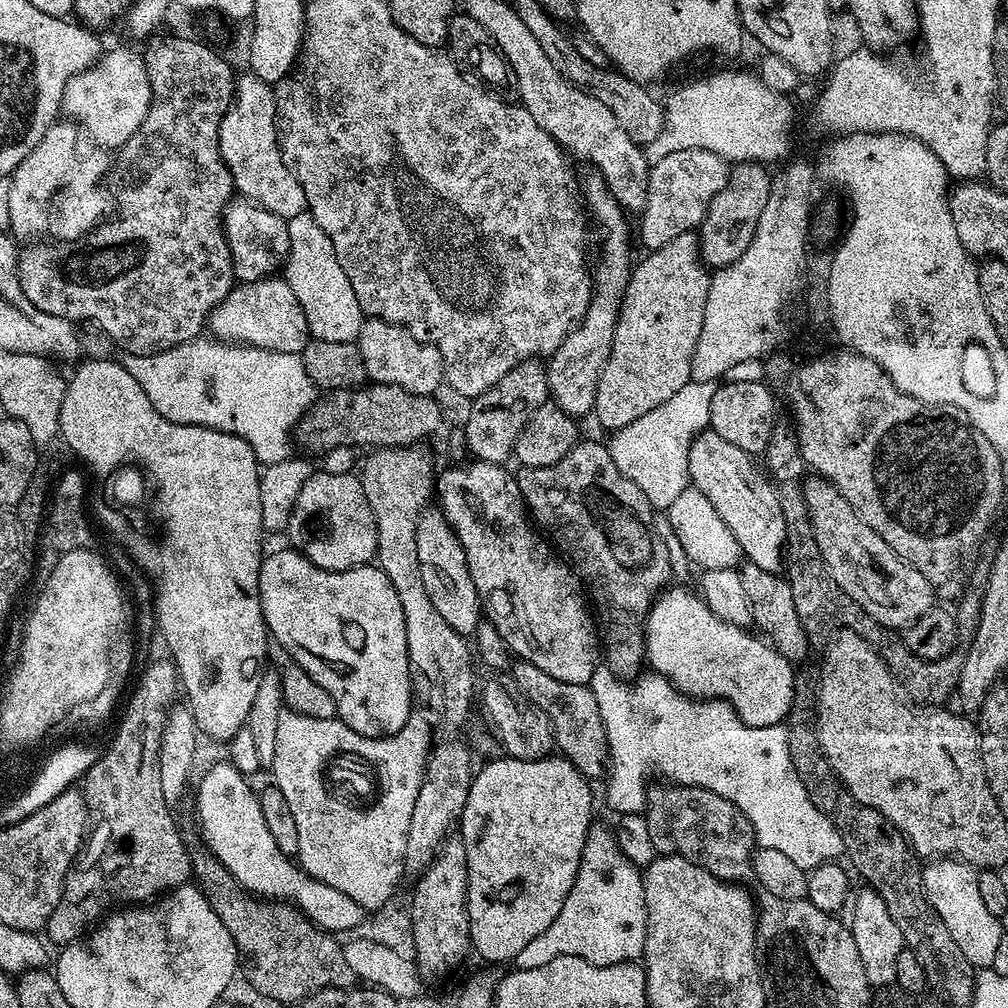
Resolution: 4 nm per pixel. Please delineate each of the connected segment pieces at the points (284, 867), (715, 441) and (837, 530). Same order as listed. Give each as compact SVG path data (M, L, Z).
M218 762L205 772L196 794L196 810L205 847L230 870L244 891L261 899L292 903L309 921L333 934L341 934L363 922L366 910L360 904L342 890L314 879L278 850L267 829L257 791L234 765Z
M705 430L693 438L690 446L689 481L691 487L697 488L702 494L706 494L706 498L712 503L718 518L722 518L722 522L726 524L730 534L734 534L747 563L762 566L762 570L767 572L779 573L782 568L782 549L785 547L783 512L779 506L777 489L768 485L769 477L763 471L760 473L752 465L752 460L753 457L749 453L738 450L738 446L726 442L726 438L718 438L716 432Z
M819 478L805 479L802 484L812 534L824 559L824 567L831 583L848 597L861 612L884 628L903 630L922 614L934 607L934 593L930 582L909 564L898 558L840 494L830 481Z

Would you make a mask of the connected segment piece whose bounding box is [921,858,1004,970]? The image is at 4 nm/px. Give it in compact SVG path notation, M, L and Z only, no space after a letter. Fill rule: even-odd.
M951 858L931 861L926 867L921 873L921 888L928 904L935 909L942 922L945 922L947 930L954 937L954 942L973 967L980 970L989 969L1004 935L1004 929L999 917L991 915L983 905L982 894L978 889L977 869Z

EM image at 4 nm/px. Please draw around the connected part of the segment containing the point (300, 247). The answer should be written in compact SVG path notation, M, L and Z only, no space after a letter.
M306 210L288 220L287 234L290 235L290 250L285 260L284 279L306 314L309 335L320 341L355 343L366 317L338 262L329 235Z

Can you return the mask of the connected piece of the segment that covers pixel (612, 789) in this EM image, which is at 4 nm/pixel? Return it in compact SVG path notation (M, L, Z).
M606 664L597 665L594 674L591 675L591 682L588 685L594 694L594 700L598 706L598 712L602 717L603 729L606 730L606 738L608 744L609 766L606 770L606 800L609 806L616 811L616 814L627 815L630 812L643 813L646 808L646 787L644 783L648 780L652 768L660 776L665 776L665 781L671 782L676 786L686 788L701 788L702 790L710 790L714 794L718 794L722 798L726 798L732 804L738 806L738 810L742 810L742 814L746 814L746 818L750 822L750 826L756 835L756 842L759 847L769 848L770 850L778 850L781 854L786 854L786 858L790 858L790 862L794 862L799 868L811 870L820 864L831 864L841 859L840 855L846 852L844 847L844 839L840 836L835 824L828 815L822 810L818 810L818 806L814 806L814 802L810 798L808 788L804 781L800 778L795 770L795 764L790 758L790 746L788 745L788 728L784 724L775 724L774 726L766 726L765 728L751 728L737 718L736 713L728 707L722 700L702 700L695 701L687 696L680 695L671 684L662 676L653 675L652 680L641 679L639 682L627 682L625 679L616 676Z

